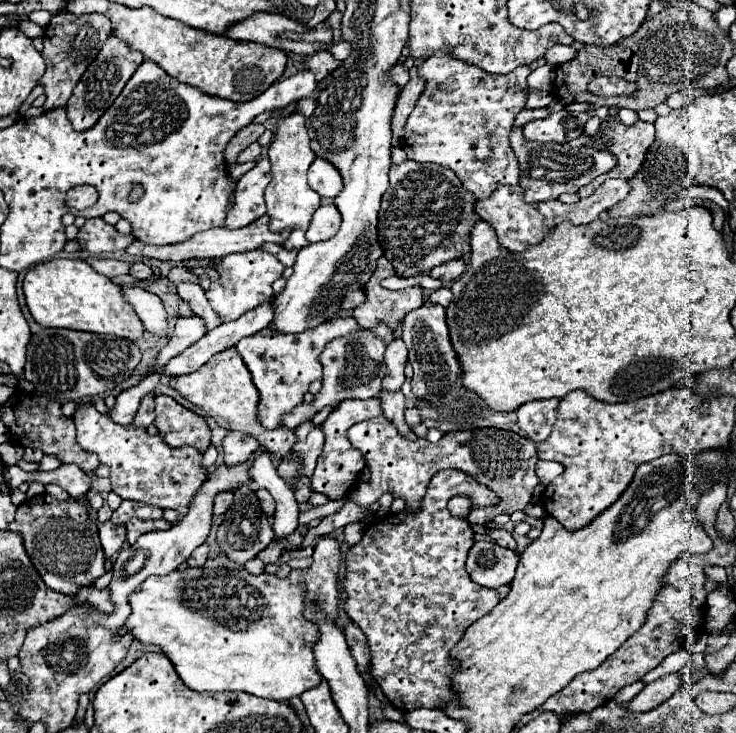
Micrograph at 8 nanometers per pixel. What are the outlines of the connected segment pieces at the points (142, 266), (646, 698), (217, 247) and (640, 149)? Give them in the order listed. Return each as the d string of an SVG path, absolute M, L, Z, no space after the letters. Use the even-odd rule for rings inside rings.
M136 261L136 263L132 263L132 267L130 267L130 275L134 275L134 277L140 279L140 281L144 281L144 279L150 279L154 273L152 273L152 267L150 267L150 265L146 265L146 263L142 263L142 261Z
M670 673L670 675L664 675L652 683L648 683L634 699L632 703L628 703L626 707L634 713L640 713L640 711L650 711L654 707L658 707L660 703L664 703L666 699L670 699L674 695L674 691L680 687L680 673Z
M262 215L260 219L256 219L254 223L242 227L242 229L228 229L228 227L216 227L212 231L204 231L198 233L182 243L174 243L174 245L162 245L162 247L152 247L152 245L144 245L142 241L132 243L126 253L130 255L140 255L140 257L154 257L154 259L164 259L164 261L172 261L172 263L184 263L188 259L212 259L212 257L224 257L230 253L238 253L238 251L250 251L250 249L258 249L262 243L272 241L272 243L284 243L286 239L286 231L280 233L272 233L268 229L268 217Z
M614 115L608 121L610 123L606 127L606 133L604 135L598 133L592 141L592 147L606 149L608 153L614 153L618 163L612 171L608 171L606 175L600 175L598 179L594 179L586 187L582 187L578 191L580 197L592 195L610 177L632 179L642 169L646 153L654 143L654 125L652 123L638 121L636 125L624 125Z

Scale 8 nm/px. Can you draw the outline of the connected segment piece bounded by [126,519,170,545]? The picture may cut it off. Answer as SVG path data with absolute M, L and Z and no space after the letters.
M130 519L130 521L126 523L126 529L128 529L128 533L126 533L126 541L128 541L130 545L134 545L136 539L138 539L140 535L144 535L144 533L148 533L148 531L152 531L152 529L158 529L160 525L170 525L170 523L164 521L164 519L156 519L156 521Z

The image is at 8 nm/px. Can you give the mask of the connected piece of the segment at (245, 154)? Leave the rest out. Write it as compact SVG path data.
M252 143L250 147L246 147L240 155L238 155L238 161L244 163L244 161L258 161L260 159L260 153L262 153L262 147L258 143Z

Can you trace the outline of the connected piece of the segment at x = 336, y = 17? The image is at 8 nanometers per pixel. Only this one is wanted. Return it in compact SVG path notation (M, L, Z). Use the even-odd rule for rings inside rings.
M334 11L334 13L330 13L330 17L326 19L326 23L328 23L328 27L332 29L332 33L334 33L334 39L332 39L332 43L336 43L336 41L340 41L342 37L340 37L340 19L342 19L342 13L340 11Z

